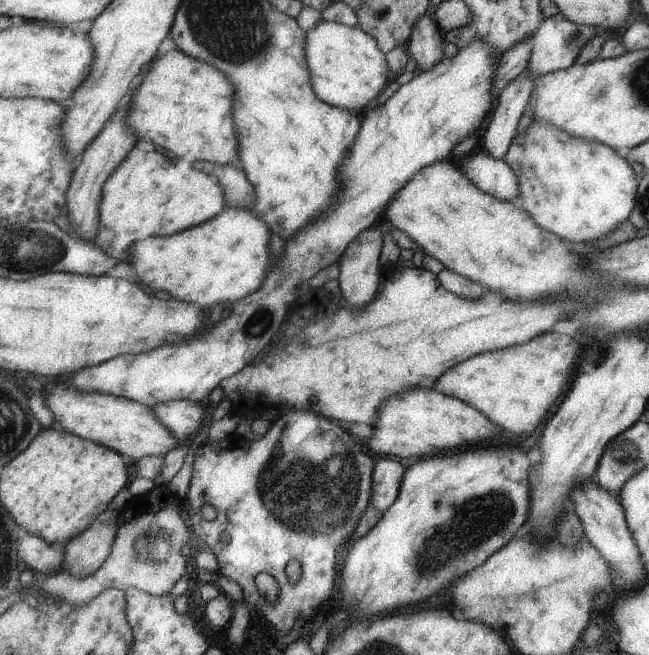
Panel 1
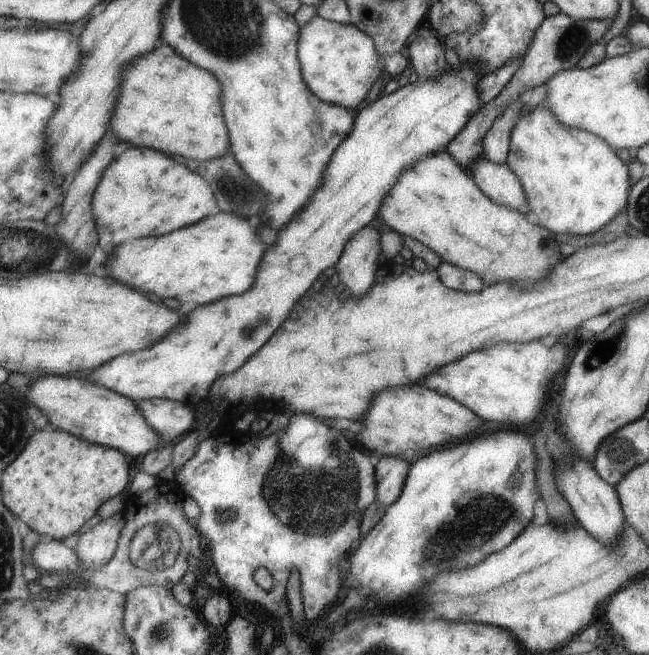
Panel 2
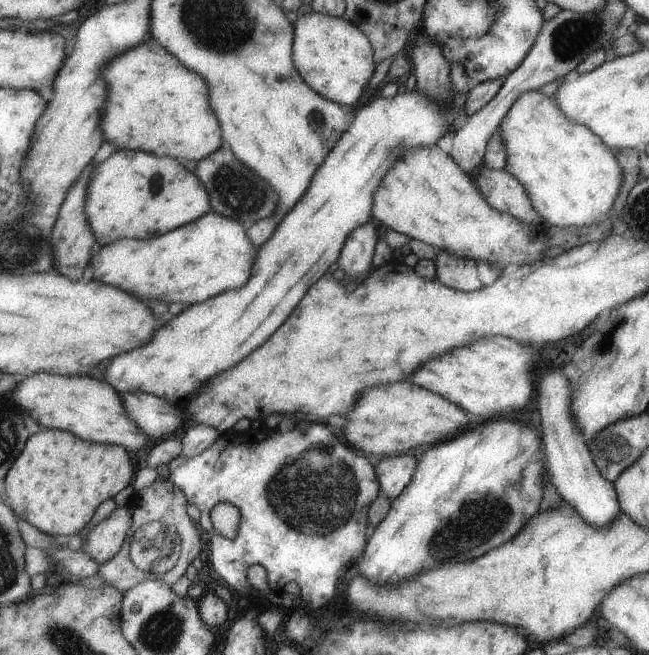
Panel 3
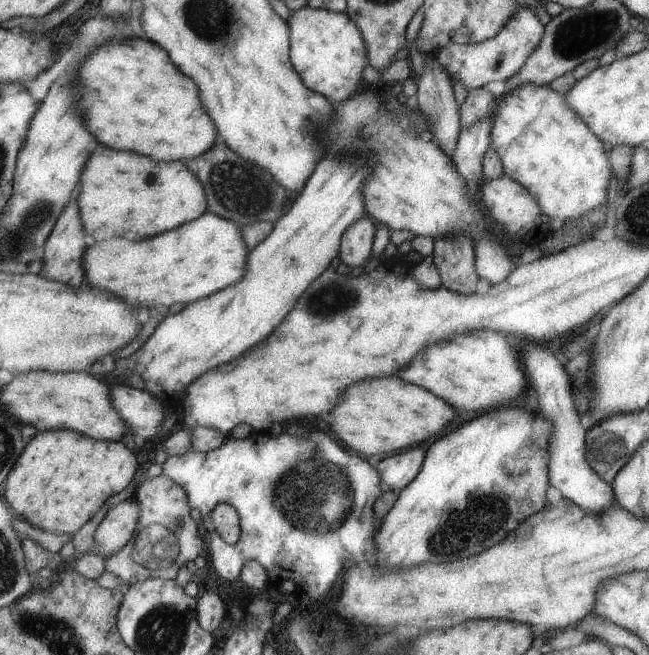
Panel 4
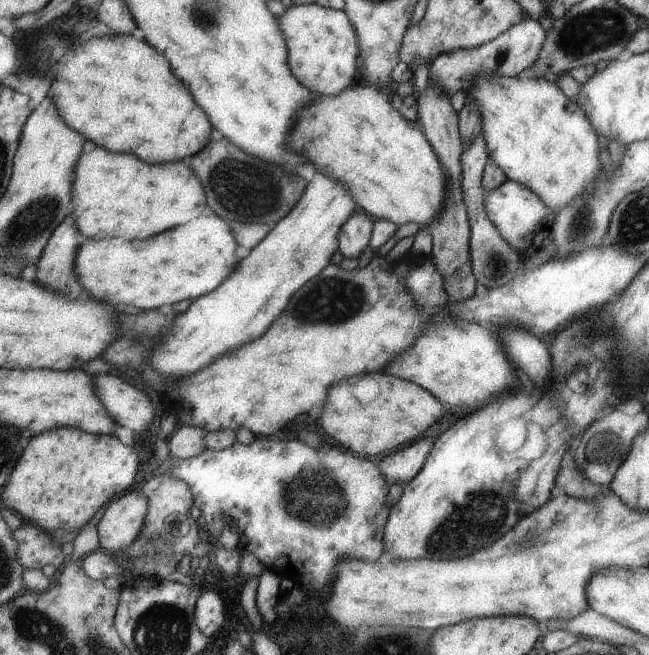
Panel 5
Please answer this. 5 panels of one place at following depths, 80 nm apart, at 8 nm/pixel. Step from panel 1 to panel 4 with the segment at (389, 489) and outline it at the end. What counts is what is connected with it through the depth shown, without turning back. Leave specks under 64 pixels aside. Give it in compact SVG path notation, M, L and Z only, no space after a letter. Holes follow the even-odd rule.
M419 444L387 456L375 466L384 488L399 492L421 468L427 445Z

